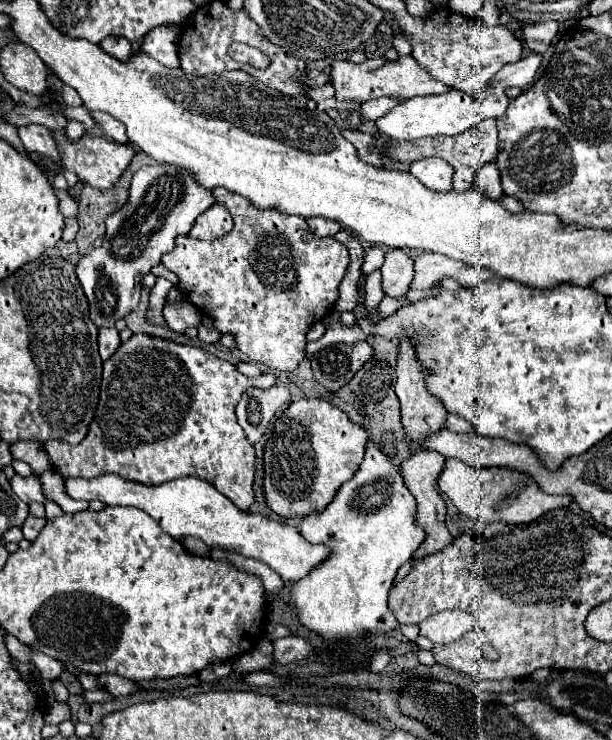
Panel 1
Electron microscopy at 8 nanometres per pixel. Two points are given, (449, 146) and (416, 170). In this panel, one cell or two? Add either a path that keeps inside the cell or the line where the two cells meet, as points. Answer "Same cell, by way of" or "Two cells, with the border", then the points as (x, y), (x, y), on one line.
Two cells, with the border (410, 165), (426, 157), (439, 157), (447, 160), (455, 169), (452, 179), (453, 189)

